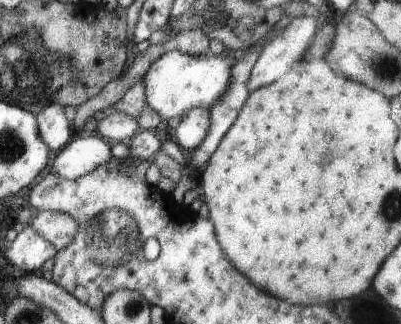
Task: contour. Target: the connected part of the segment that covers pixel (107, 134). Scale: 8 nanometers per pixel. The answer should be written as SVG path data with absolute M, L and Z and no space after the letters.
M109 111L97 119L98 128L94 133L108 142L127 143L140 130L136 119L118 111Z

